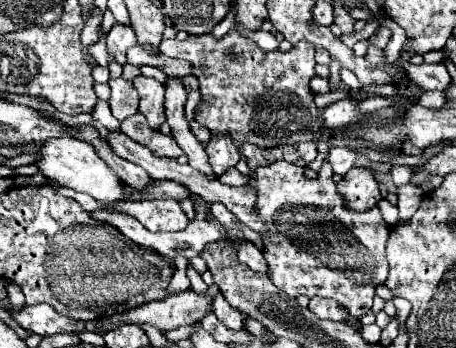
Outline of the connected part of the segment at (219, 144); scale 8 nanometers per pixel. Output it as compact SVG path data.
M212 134L210 142L206 144L206 154L210 158L210 166L216 176L220 176L228 168L236 166L238 158L240 158L238 146L234 146L234 140L228 134L220 134L220 136Z

